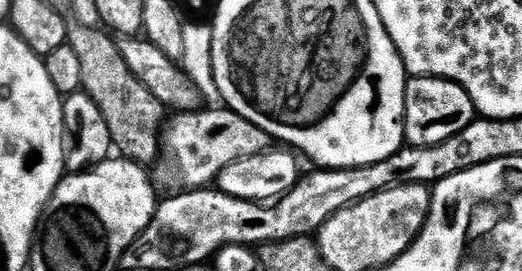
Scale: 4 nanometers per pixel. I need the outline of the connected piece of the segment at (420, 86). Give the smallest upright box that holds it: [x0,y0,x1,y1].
[403,76,477,148]

